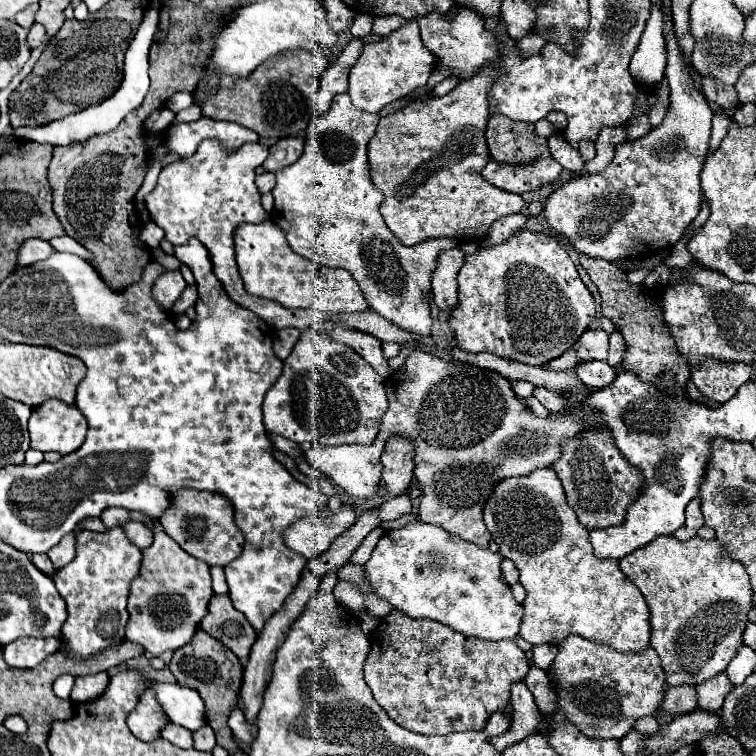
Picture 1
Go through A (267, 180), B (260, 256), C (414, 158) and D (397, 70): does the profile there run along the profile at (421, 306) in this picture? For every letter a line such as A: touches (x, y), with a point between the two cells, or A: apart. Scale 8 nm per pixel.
A: touches (274, 182)
B: touches (319, 263)
C: touches (383, 199)
D: touches (359, 108)

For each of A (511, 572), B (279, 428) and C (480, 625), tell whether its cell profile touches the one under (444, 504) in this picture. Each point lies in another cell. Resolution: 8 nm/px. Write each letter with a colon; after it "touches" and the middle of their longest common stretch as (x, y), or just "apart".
A: apart
B: touches (361, 444)
C: touches (443, 528)

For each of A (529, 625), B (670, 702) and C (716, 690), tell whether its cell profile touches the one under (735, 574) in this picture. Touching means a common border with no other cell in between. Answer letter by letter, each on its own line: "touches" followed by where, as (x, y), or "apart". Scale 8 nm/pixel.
A: touches (643, 598)
B: touches (680, 684)
C: touches (710, 678)

